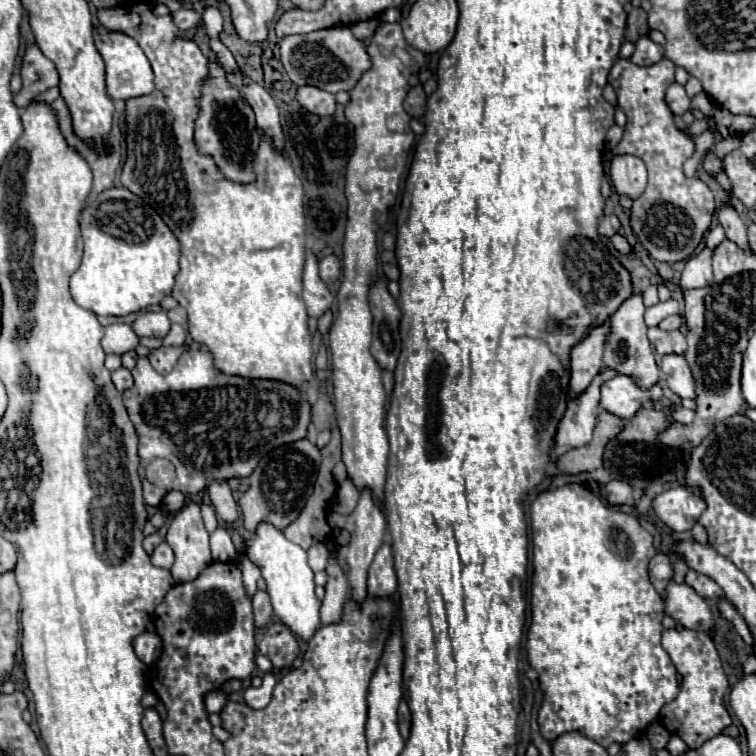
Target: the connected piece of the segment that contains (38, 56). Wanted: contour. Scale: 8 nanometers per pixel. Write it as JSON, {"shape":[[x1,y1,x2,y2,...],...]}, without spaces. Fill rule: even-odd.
{"shape":[[35,44,29,46,23,56,21,78,23,88,19,94,25,98,25,104,29,104,35,96,43,94,45,90,59,86,59,74,55,64,49,58,45,58]]}

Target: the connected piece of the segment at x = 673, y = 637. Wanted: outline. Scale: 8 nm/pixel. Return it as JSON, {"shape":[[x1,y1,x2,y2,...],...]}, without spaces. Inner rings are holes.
{"shape":[[675,628,663,630,663,648,681,674,681,690,675,700,661,708,661,722,671,734,687,742,689,748,699,748,707,740,719,736,723,728,731,726,731,716,725,706,725,692,729,690,729,682,723,672,719,652,707,634]]}

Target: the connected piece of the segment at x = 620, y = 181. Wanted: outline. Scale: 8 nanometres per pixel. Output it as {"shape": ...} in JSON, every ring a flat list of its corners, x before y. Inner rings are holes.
{"shape":[[615,156,609,166,609,176,615,192,619,196,629,196,631,200,637,200,647,184,645,164,637,156]]}

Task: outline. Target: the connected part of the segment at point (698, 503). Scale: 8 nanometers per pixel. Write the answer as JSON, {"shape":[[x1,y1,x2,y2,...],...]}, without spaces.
{"shape":[[683,486,669,488,653,498,655,514,675,532,691,530,705,508,703,498,689,494]]}

